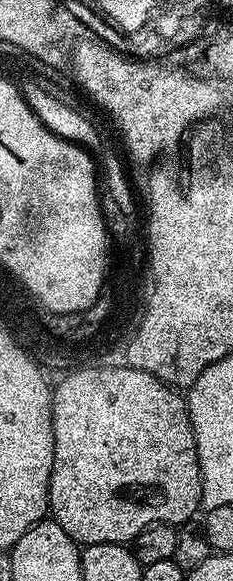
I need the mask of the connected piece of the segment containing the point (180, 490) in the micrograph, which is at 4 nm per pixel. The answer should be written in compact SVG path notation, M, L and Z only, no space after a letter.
M119 365L116 368L99 372L87 371L83 366L71 370L52 391L52 425L54 426L54 464L50 474L50 505L49 514L55 523L59 523L74 538L79 545L91 543L121 543L133 544L135 537L141 531L148 529L157 523L171 525L186 525L194 514L199 514L202 501L202 478L200 477L200 465L198 464L198 450L196 449L196 437L190 420L190 409L185 398L176 393L175 388L167 387L165 383L159 383L152 373L144 373L140 369L129 365Z

